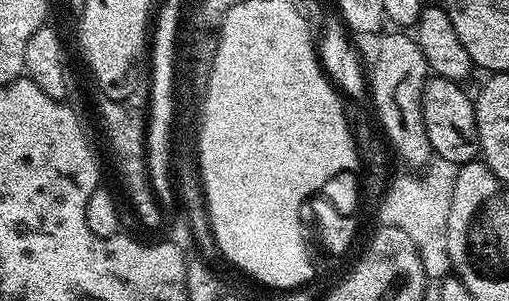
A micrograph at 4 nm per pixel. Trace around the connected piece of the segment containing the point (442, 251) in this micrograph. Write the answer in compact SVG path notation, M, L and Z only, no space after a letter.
M434 159L423 171L421 176L417 174L401 174L395 177L384 196L377 214L382 227L399 228L416 244L423 262L426 277L434 282L440 282L452 271L450 255L447 250L447 219L451 210L451 198L454 197L455 178L458 165L448 163L446 160Z

